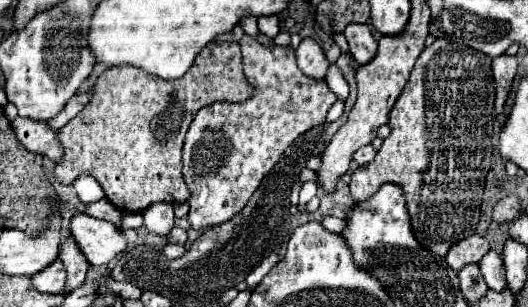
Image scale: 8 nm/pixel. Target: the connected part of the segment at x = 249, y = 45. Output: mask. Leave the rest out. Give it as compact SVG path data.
M244 34L240 40L242 46L242 58L244 66L248 68L246 78L262 88L264 92L256 92L248 102L216 102L210 106L204 106L192 120L186 142L184 142L184 154L182 154L182 174L184 182L190 190L190 212L188 220L192 228L204 230L222 222L232 220L248 202L248 198L254 194L256 186L260 186L262 178L276 166L284 150L306 130L324 124L326 114L330 106L338 100L332 90L328 90L326 80L308 78L300 72L296 66L294 50L290 46L264 46L254 36Z

